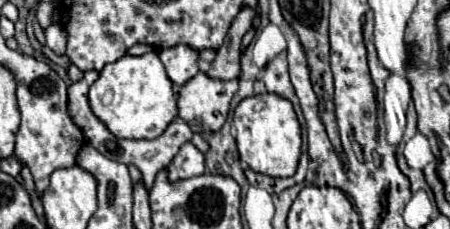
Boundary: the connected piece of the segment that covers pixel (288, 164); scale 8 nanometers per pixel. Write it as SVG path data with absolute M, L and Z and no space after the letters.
M279 94L245 98L235 108L233 124L237 130L235 138L239 142L239 156L249 164L249 168L273 178L285 178L295 174L301 156L301 126L295 116L293 104L287 98L281 98Z

